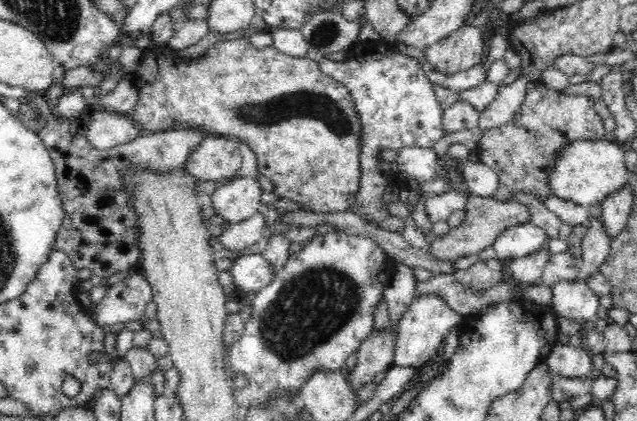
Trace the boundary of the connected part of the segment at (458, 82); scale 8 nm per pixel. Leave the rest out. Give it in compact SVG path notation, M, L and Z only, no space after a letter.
M425 57L418 62L421 68L423 68L423 73L433 85L436 84L436 86L442 86L442 88L449 88L454 93L474 88L487 80L488 66L483 66L482 64L474 65L468 70L453 72L448 75L436 71Z

